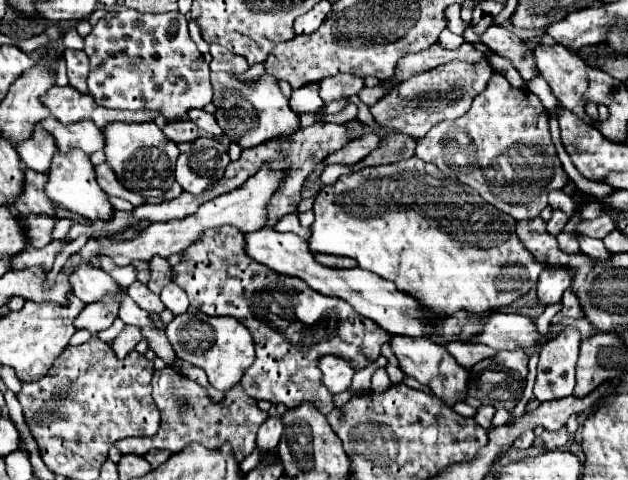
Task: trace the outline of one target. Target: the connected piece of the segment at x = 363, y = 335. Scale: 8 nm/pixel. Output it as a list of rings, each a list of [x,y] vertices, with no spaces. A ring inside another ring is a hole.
[[[234,226],[204,230],[198,242],[184,250],[180,264],[172,266],[172,280],[180,288],[184,288],[190,298],[190,304],[200,312],[208,316],[232,316],[250,330],[256,346],[256,360],[246,370],[240,384],[244,392],[254,400],[270,400],[272,404],[282,402],[288,408],[296,408],[302,402],[312,402],[322,414],[328,414],[332,410],[332,394],[320,380],[322,374],[318,368],[318,360],[326,354],[332,354],[344,358],[354,370],[362,370],[368,364],[376,362],[382,344],[390,336],[374,322],[360,318],[360,314],[356,314],[356,310],[352,310],[348,302],[316,294],[298,278],[270,272],[264,264],[258,264],[256,260],[248,258],[248,254],[244,254],[244,234]]]

